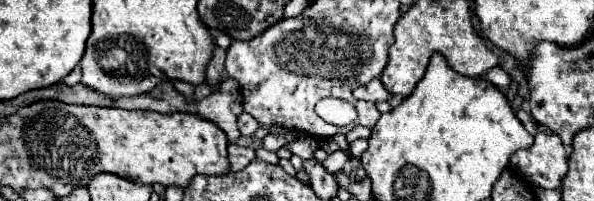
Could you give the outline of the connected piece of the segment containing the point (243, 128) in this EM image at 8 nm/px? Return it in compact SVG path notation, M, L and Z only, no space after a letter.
M241 113L241 115L239 115L239 131L241 131L241 135L249 137L249 135L253 135L257 129L259 129L259 123L257 123L249 113Z

